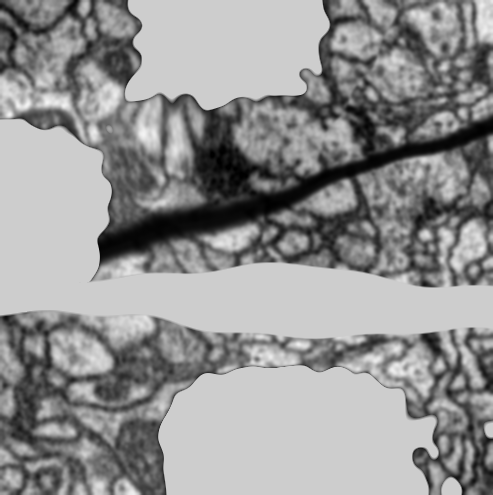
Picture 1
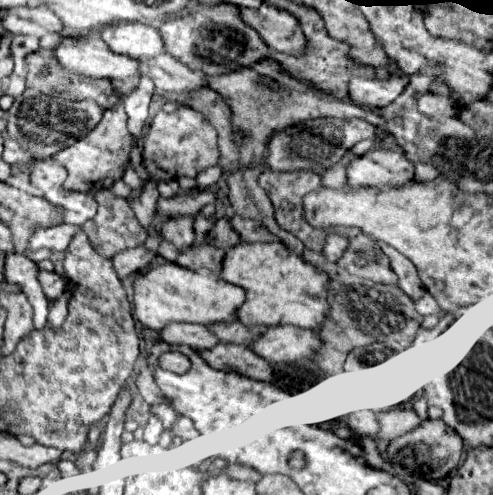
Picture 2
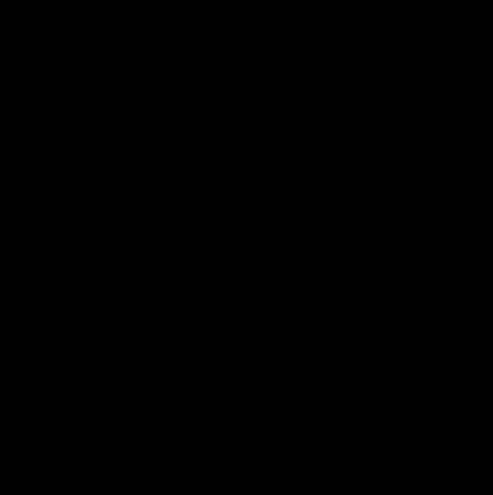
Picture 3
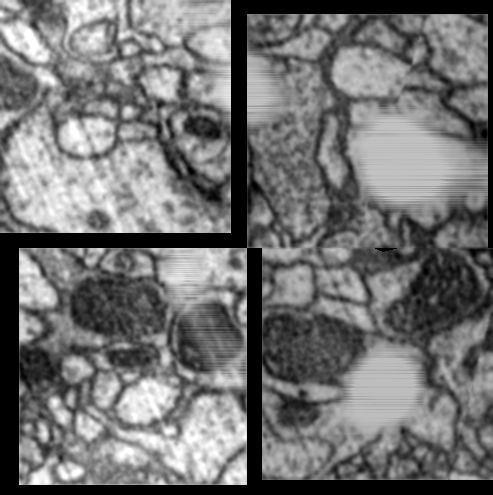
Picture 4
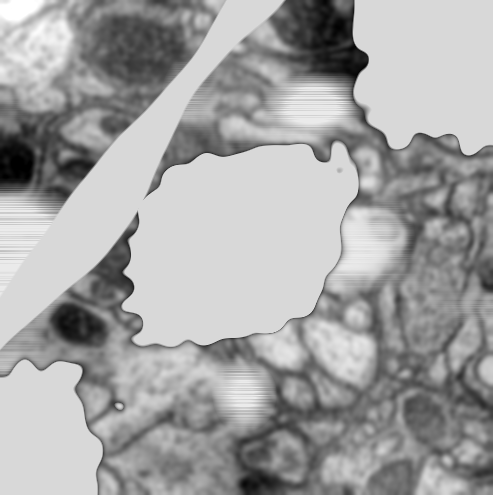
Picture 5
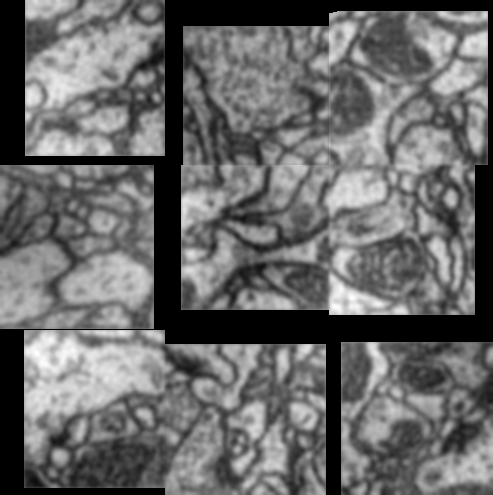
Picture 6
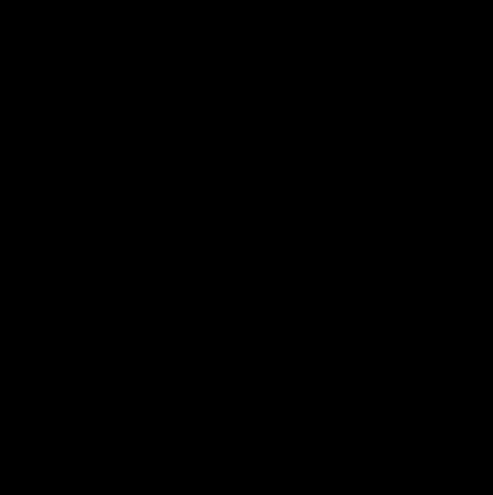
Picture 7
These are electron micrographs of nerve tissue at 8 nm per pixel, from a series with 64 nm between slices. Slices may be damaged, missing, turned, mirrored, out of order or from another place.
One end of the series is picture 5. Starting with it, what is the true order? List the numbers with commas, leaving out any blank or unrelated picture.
5, 4, 1, 6, 2

